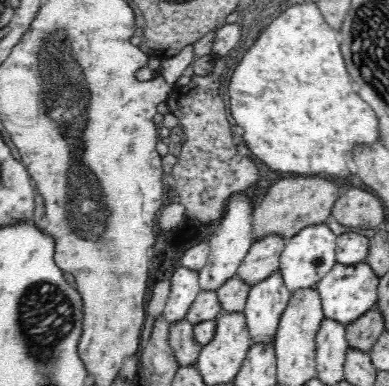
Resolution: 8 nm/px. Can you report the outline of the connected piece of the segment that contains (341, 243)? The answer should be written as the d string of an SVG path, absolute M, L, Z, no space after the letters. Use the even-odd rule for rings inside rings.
M345 231L336 239L337 264L344 267L365 264L369 251L370 239L363 234Z

